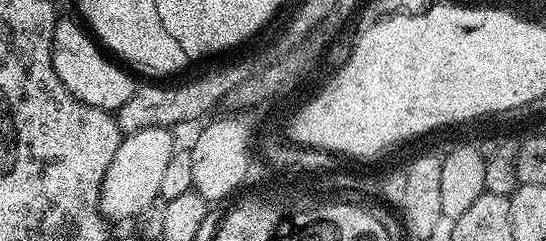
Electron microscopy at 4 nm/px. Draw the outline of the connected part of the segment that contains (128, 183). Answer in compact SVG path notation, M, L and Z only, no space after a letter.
M143 127L141 131L132 131L122 137L115 160L111 160L111 168L107 168L107 176L101 185L102 211L114 210L121 218L133 218L143 213L153 201L158 201L163 172L175 149L173 133L169 128Z

